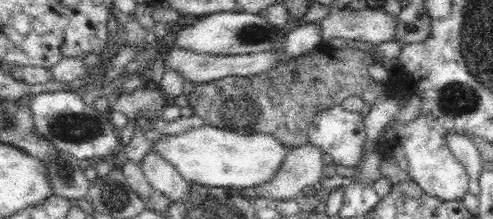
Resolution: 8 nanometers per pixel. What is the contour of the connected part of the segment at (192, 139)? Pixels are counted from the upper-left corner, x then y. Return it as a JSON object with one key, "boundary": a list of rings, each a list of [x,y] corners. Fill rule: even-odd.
{"boundary":[[[210,125],[180,135],[162,135],[152,152],[164,157],[188,183],[214,188],[252,188],[270,183],[289,149],[268,133],[228,131]]]}

